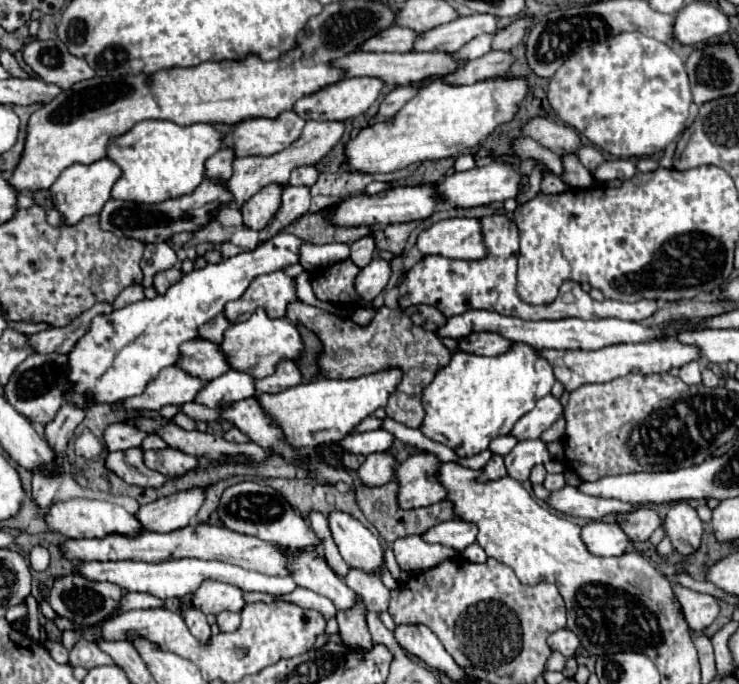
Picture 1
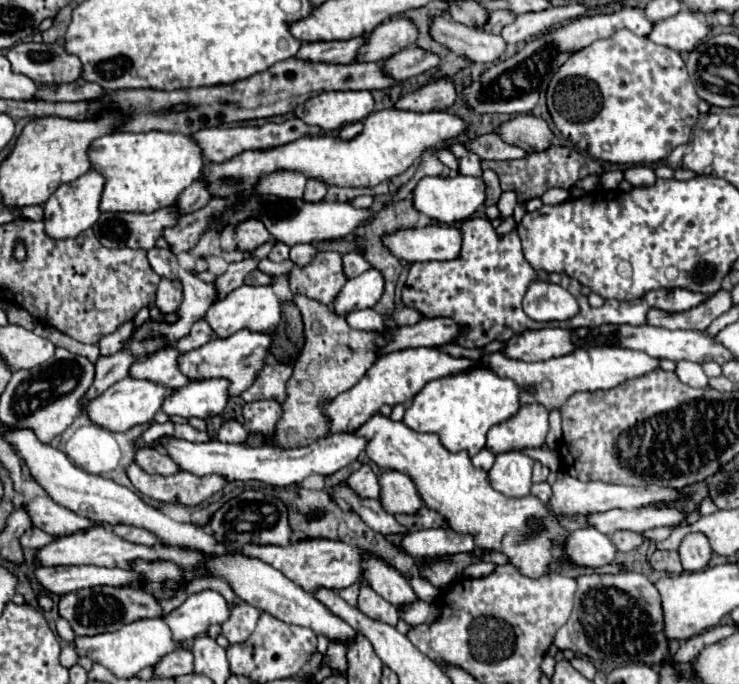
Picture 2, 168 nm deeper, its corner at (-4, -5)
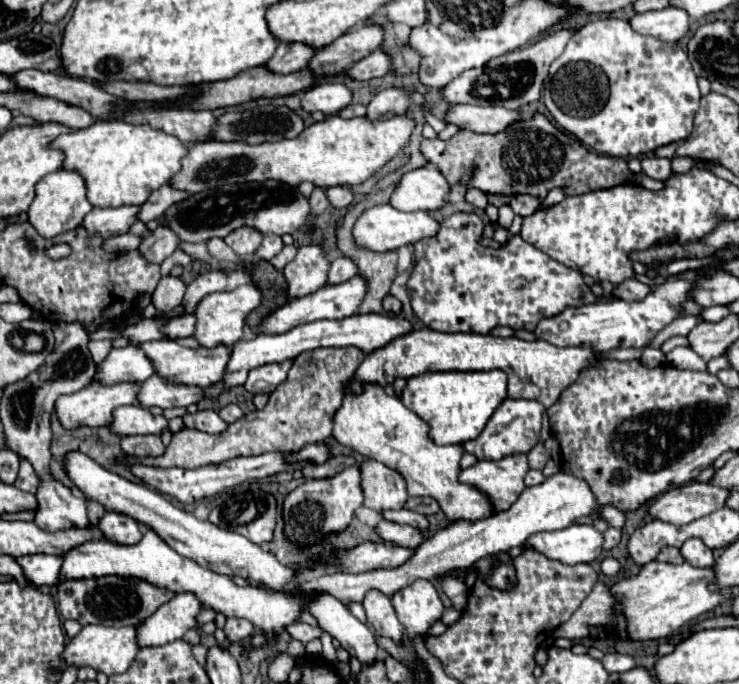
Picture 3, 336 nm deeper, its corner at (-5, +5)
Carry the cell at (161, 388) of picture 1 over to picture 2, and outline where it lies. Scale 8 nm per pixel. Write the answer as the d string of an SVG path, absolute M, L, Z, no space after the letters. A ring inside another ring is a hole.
M127 376L125 380L119 380L119 384L113 384L111 388L107 388L107 392L99 394L97 398L83 402L83 412L89 416L93 424L99 424L109 432L125 432L137 424L151 422L155 412L161 410L163 398L169 394L171 394L171 388L165 388L149 380L135 380Z

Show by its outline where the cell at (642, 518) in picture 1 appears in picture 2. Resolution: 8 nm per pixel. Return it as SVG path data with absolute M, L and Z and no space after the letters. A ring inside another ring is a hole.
M625 530L611 534L611 540L613 540L615 548L621 550L621 552L631 552L631 550L635 550L635 548L643 542L643 538L641 538L639 534L635 534L635 532L625 532Z

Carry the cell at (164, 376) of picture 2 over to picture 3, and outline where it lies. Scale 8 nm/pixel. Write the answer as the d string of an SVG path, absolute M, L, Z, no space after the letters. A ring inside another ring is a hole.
M126 346L126 348L114 348L102 364L98 364L96 378L104 378L104 382L144 382L152 374L156 374L156 368L152 360L146 356L146 352L140 346Z

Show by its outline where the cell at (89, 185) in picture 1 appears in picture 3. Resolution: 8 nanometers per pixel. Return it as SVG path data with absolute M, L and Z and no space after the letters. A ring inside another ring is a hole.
M58 170L48 176L44 176L36 186L36 198L32 206L28 208L28 220L44 238L54 238L56 234L74 230L82 224L84 216L94 206L86 198L86 182L84 178L74 170Z

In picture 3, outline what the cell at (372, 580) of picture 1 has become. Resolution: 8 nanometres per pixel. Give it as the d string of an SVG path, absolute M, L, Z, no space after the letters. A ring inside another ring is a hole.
M370 590L364 596L362 604L366 610L368 622L374 626L376 634L388 636L388 638L400 642L400 638L404 636L404 628L402 628L400 620L396 618L396 610L394 610L390 598L386 594L382 594L380 590Z

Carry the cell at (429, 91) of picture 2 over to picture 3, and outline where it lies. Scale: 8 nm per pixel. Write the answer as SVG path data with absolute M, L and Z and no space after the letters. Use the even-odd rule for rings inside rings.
M388 88L378 92L368 104L366 118L388 118L388 114L404 114L410 108L410 92L404 88Z

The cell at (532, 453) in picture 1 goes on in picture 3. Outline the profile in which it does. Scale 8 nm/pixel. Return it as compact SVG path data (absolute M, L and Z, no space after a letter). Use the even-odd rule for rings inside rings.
M510 454L502 460L478 460L474 466L462 470L460 482L488 494L494 512L502 512L508 510L526 488L524 476L528 470L526 454Z

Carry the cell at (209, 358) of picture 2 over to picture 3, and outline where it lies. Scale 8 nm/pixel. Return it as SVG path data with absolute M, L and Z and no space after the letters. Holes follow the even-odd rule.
M160 340L160 342L144 342L144 350L152 354L152 362L160 366L160 374L164 374L164 378L176 378L176 382L192 382L204 388L224 380L226 364L230 360L230 348L224 344L218 344L214 348L206 348L206 346L186 348L174 340Z

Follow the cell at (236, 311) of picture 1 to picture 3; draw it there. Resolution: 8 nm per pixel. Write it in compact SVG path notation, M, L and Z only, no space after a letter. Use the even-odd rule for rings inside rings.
M248 280L246 284L230 290L230 292L216 292L216 294L208 294L208 298L204 298L204 302L200 302L200 306L196 308L196 334L194 338L202 344L202 346L216 346L216 342L228 342L228 346L236 344L244 332L246 326L246 318L250 316L252 310L256 310L262 302L262 292L260 288L254 284L254 280Z

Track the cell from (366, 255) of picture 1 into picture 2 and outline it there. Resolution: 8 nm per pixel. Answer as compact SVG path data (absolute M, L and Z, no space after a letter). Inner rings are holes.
M349 252L349 254L343 256L343 274L347 278L355 278L355 276L363 274L369 268L371 268L369 262L359 252Z

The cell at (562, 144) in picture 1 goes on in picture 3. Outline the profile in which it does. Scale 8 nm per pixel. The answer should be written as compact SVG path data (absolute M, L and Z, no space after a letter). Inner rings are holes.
M456 104L450 108L446 116L446 122L480 134L504 132L512 122L520 120L524 120L520 110L508 110L502 106L472 106L472 104Z

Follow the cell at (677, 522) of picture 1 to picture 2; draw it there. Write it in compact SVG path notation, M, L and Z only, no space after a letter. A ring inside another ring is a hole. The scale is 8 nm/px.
M687 534L679 546L679 558L683 564L683 570L697 572L707 568L711 558L711 546L705 534Z

